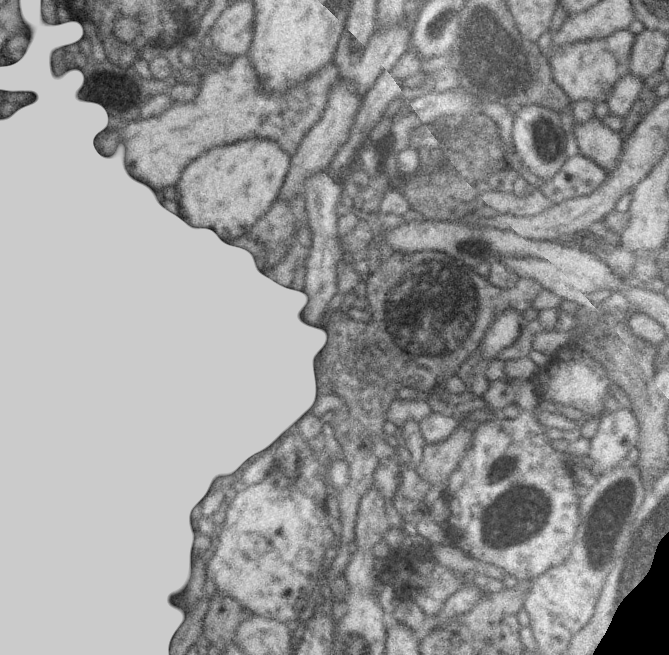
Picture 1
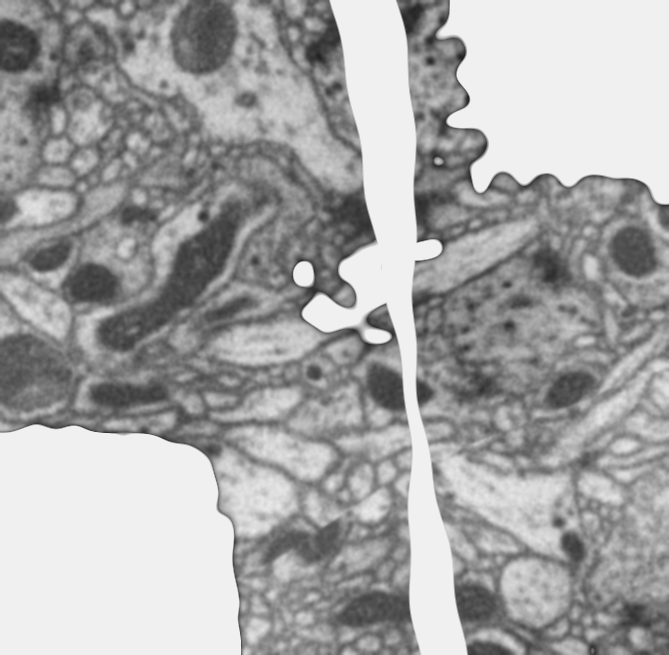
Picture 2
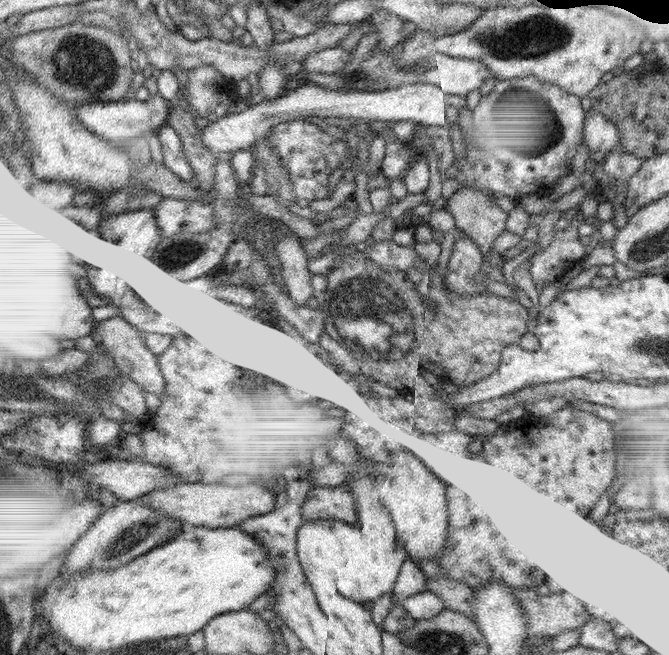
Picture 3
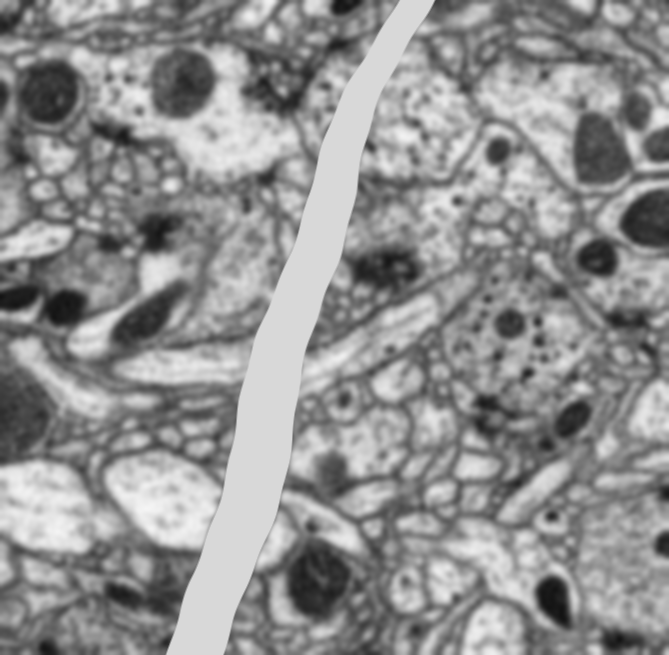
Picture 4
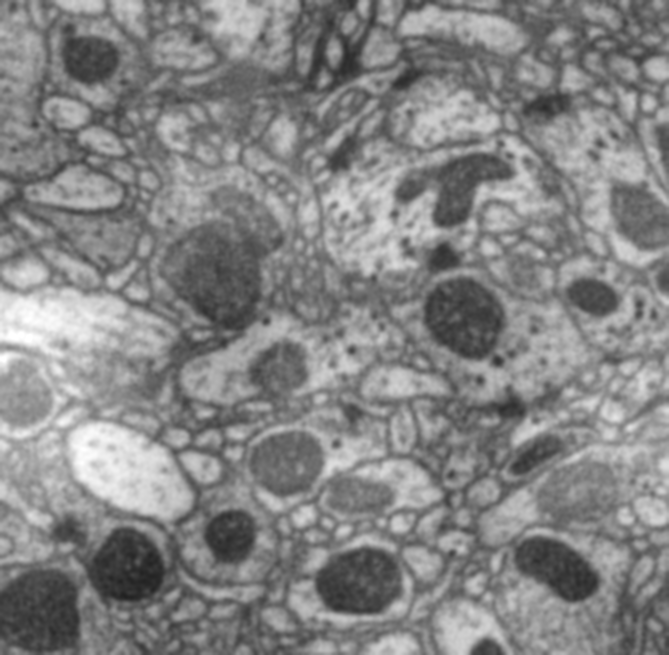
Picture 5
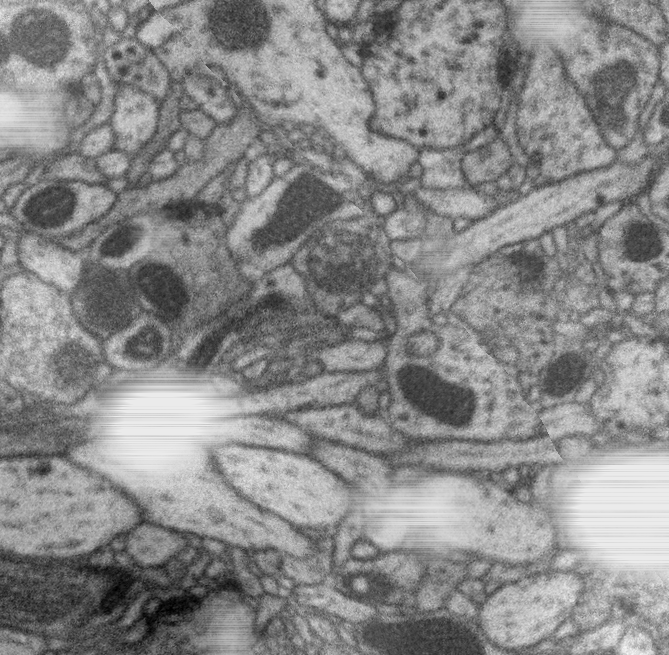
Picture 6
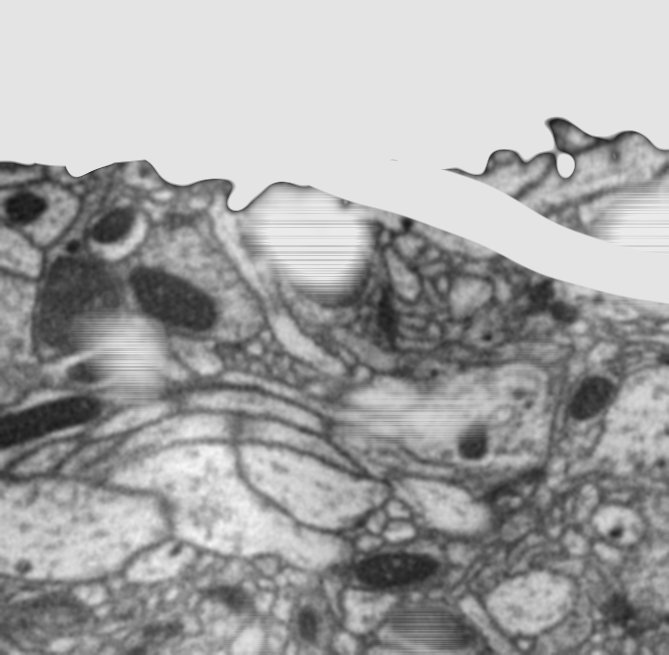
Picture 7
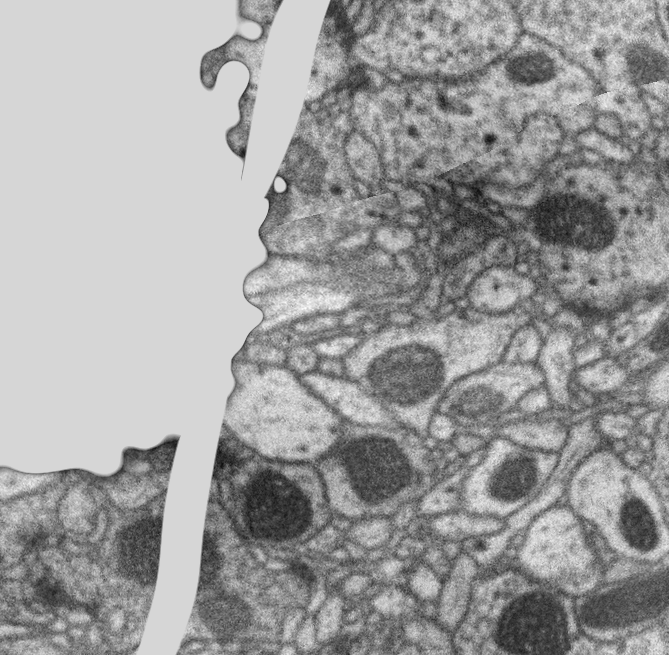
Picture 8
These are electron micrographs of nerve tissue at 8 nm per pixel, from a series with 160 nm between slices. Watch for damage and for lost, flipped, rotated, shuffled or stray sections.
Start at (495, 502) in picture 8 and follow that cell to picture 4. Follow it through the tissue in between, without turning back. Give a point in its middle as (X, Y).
(446, 582)

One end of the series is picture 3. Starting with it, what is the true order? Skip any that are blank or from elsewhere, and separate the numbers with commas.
3, 1, 7, 6, 2, 4, 8, 5

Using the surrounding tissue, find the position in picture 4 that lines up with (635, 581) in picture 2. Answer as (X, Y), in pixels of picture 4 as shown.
(611, 603)

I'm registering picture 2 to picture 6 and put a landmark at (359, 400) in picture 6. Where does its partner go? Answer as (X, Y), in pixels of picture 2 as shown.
(331, 398)

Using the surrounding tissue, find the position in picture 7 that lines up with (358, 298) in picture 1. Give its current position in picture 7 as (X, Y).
(351, 344)

